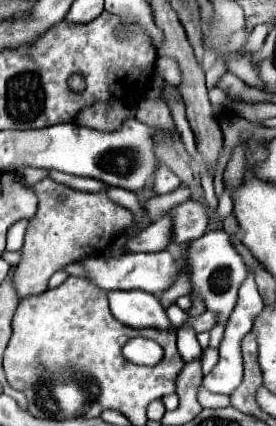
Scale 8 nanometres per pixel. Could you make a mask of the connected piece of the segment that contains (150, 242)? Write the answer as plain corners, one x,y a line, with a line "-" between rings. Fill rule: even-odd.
163,216
161,220
151,222
145,230
141,230
133,238
129,238
125,242
125,250
127,252
159,252
159,250
165,250
171,244
169,228
171,228
171,220
167,216

